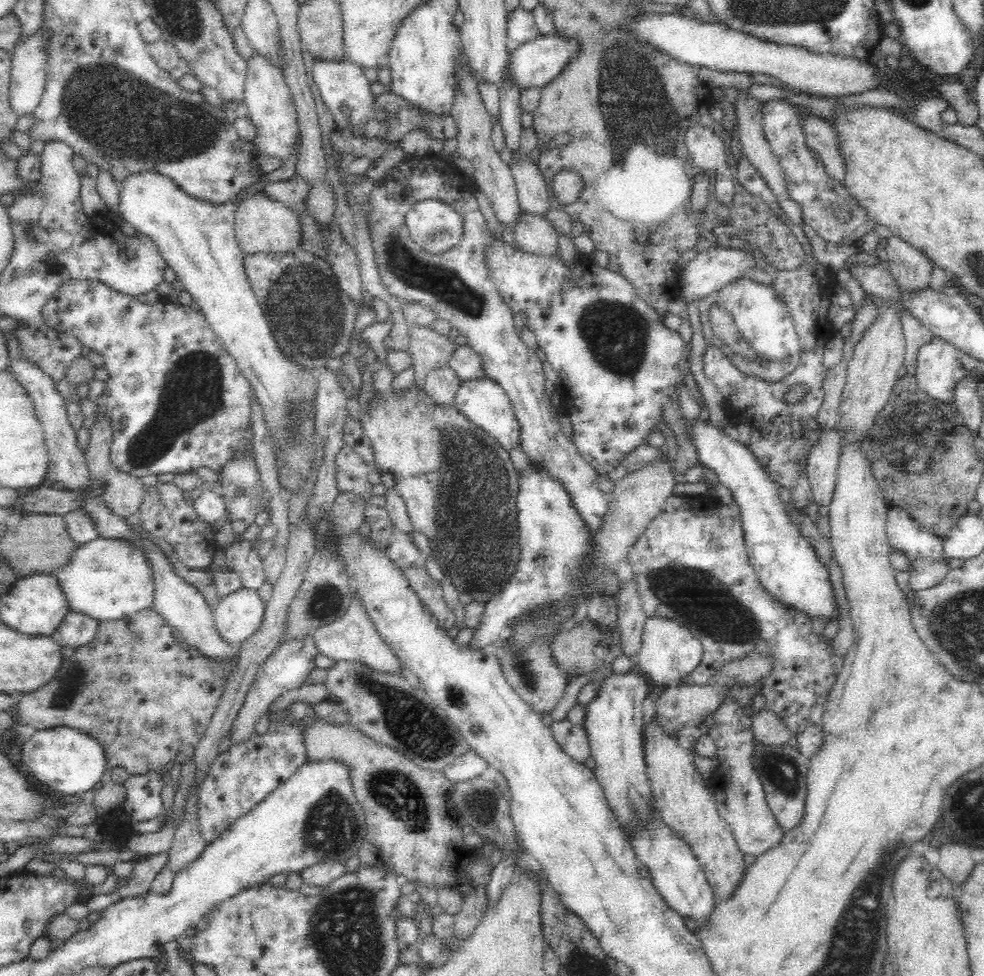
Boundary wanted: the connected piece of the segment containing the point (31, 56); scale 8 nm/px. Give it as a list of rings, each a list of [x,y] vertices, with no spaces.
[[[40,32],[14,49],[12,58],[9,105],[17,118],[30,116],[40,104],[45,89],[45,52]]]

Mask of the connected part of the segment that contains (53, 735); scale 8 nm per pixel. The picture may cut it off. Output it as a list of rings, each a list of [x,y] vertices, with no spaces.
[[[58,726],[37,730],[31,739],[23,744],[22,764],[32,778],[50,790],[66,798],[81,797],[84,792],[94,790],[107,766],[102,746],[84,731]]]

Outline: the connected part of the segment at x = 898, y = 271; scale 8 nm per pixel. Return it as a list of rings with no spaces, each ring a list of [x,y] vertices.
[[[892,235],[887,238],[886,252],[889,270],[905,290],[928,287],[934,263],[925,250]]]

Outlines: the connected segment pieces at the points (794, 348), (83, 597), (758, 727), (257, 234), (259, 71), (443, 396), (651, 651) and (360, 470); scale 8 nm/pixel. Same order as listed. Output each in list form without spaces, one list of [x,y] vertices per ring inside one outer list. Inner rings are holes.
[[[748,276],[736,278],[707,298],[696,302],[699,309],[702,330],[706,342],[718,345],[735,362],[739,370],[747,376],[770,383],[779,382],[796,369],[799,361],[799,338],[786,307],[778,301],[772,287]],[[712,306],[718,306],[722,312],[730,314],[742,340],[750,346],[754,356],[742,356],[732,350],[732,346],[714,332],[714,324],[710,318]]]
[[[96,537],[77,545],[67,562],[55,572],[55,577],[69,610],[88,615],[96,621],[118,620],[152,604],[153,580],[147,560],[137,548],[123,540]]]
[[[761,710],[752,720],[753,734],[758,744],[776,748],[794,742],[795,735],[774,714]]]
[[[264,189],[246,192],[240,200],[233,201],[233,206],[235,206],[233,208],[235,236],[246,255],[260,250],[280,252],[299,247],[298,228],[300,227],[294,211],[280,200],[268,196]]]
[[[256,47],[252,48],[245,63],[245,97],[242,102],[246,104],[248,116],[254,122],[257,130],[254,143],[256,143],[259,151],[266,151],[272,155],[280,155],[282,158],[286,158],[292,150],[292,144],[294,144],[299,132],[285,76],[279,65]]]
[[[448,362],[440,368],[432,368],[424,374],[424,388],[436,401],[444,405],[453,405],[454,391],[457,390],[461,379],[449,366]]]
[[[648,616],[643,628],[642,648],[634,661],[640,675],[644,674],[656,686],[679,685],[686,682],[686,678],[702,664],[702,658],[703,644],[691,633],[689,626],[684,627],[674,620]]]
[[[345,441],[341,444],[339,451],[335,454],[335,479],[340,490],[356,489],[364,498],[371,494],[371,483],[368,480],[371,467],[362,454],[358,454],[352,446]]]

